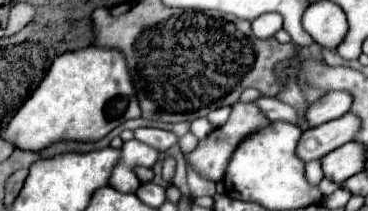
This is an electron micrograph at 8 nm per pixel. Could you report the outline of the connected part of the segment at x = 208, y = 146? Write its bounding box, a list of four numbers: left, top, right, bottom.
[186,103,268,181]

